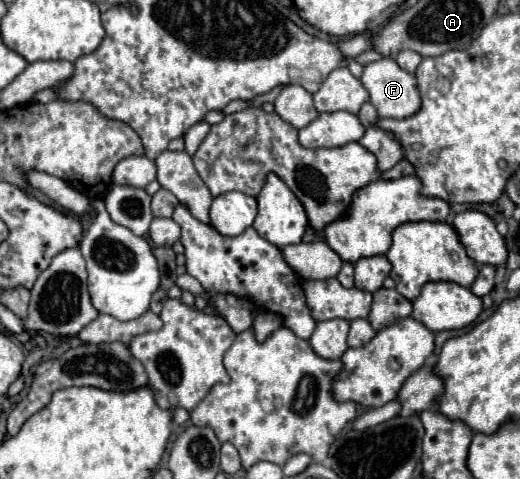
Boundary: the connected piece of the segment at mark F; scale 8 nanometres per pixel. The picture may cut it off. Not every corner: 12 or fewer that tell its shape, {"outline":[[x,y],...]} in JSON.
{"outline":[[392,57],[368,63],[362,85],[380,117],[420,109],[416,77]]}

